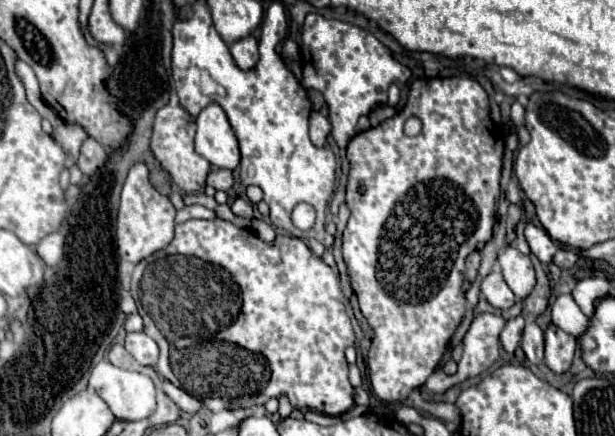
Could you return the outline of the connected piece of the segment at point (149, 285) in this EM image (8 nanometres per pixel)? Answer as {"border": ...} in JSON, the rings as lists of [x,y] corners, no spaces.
{"border":[[[190,219],[182,225],[176,225],[176,235],[166,249],[156,251],[154,255],[150,255],[148,259],[136,265],[132,275],[132,297],[138,305],[138,313],[144,319],[144,333],[152,337],[160,347],[160,359],[156,363],[156,371],[164,379],[172,381],[176,387],[186,391],[188,395],[200,399],[200,403],[210,411],[264,405],[268,399],[272,397],[280,399],[282,395],[290,399],[290,405],[294,409],[312,409],[324,415],[342,415],[354,405],[344,349],[348,345],[354,345],[356,337],[352,331],[350,317],[346,315],[344,295],[340,291],[340,277],[338,271],[334,271],[320,257],[316,257],[302,239],[290,235],[276,235],[274,243],[270,245],[262,241],[258,235],[254,235],[250,229],[240,229],[224,219],[212,219],[212,221]]]}

